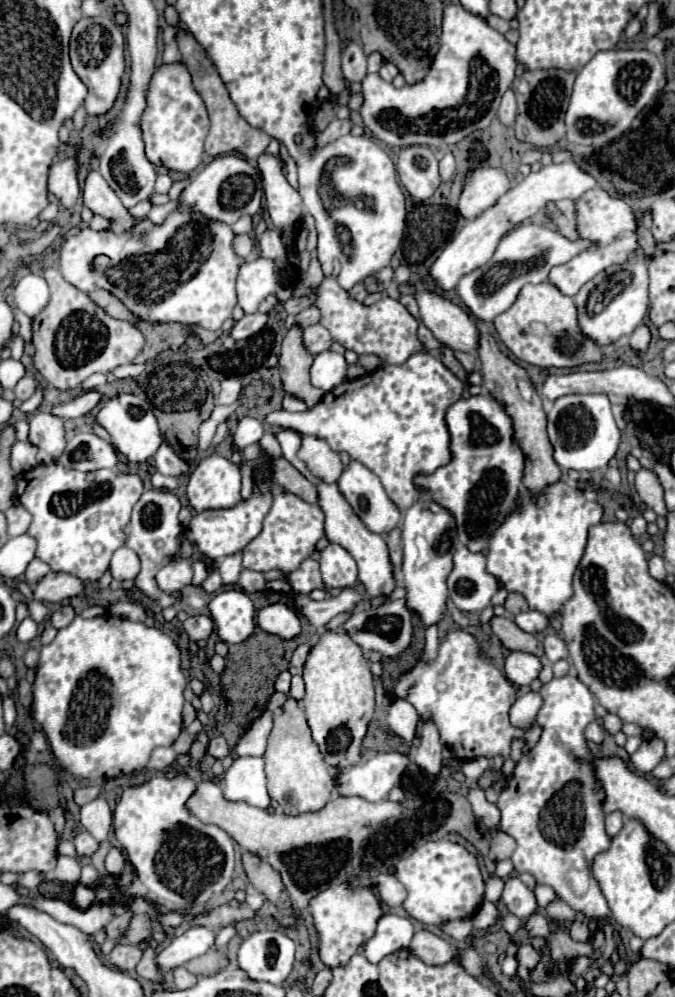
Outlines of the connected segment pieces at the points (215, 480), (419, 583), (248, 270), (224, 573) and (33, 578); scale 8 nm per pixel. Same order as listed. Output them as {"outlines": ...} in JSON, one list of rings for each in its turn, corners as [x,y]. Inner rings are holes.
{"outlines":[[[[212,452],[190,474],[186,494],[196,512],[230,508],[242,500],[240,470],[232,460]]],[[[422,498],[414,506],[410,506],[404,514],[402,526],[402,542],[404,542],[404,562],[402,562],[402,584],[406,586],[408,610],[420,614],[424,626],[436,624],[446,610],[446,578],[452,570],[452,556],[458,544],[456,520],[452,512],[434,502],[432,498]]],[[[264,256],[246,260],[240,266],[236,288],[238,288],[238,304],[242,306],[242,310],[246,314],[256,312],[258,304],[266,296],[276,294],[278,280],[274,276],[274,262]]],[[[232,554],[232,556],[226,556],[218,562],[218,572],[222,576],[222,582],[224,584],[236,584],[238,582],[238,576],[242,572],[242,554]]],[[[34,558],[34,560],[28,564],[24,576],[26,576],[26,582],[32,586],[34,582],[38,582],[38,578],[44,578],[48,572],[50,572],[50,566],[46,566],[40,558]]]]}

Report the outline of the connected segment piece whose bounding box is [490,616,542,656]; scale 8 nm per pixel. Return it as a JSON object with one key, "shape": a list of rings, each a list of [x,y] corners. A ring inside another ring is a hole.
{"shape":[[[494,616],[494,618],[490,620],[490,626],[492,626],[494,634],[500,638],[500,642],[502,642],[508,650],[520,650],[520,652],[530,652],[530,654],[542,656],[540,640],[538,640],[536,636],[524,632],[522,628],[518,628],[512,618]]]}

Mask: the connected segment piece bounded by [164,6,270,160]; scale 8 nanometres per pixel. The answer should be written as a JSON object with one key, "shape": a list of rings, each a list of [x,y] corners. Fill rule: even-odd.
{"shape":[[[168,6],[164,10],[164,18],[170,26],[176,28],[176,42],[178,42],[178,50],[180,50],[180,64],[184,64],[192,76],[192,86],[194,90],[200,94],[202,102],[206,104],[208,110],[208,118],[210,118],[210,132],[206,138],[206,146],[204,152],[208,156],[220,156],[220,154],[228,154],[228,152],[240,152],[244,158],[248,160],[258,160],[260,154],[264,154],[270,136],[264,134],[262,130],[252,128],[236,110],[236,106],[232,104],[228,90],[224,88],[224,82],[216,70],[216,66],[212,64],[212,60],[206,56],[206,50],[196,42],[196,38],[192,34],[188,34],[188,30],[178,26],[178,14],[174,10],[174,6]]]}

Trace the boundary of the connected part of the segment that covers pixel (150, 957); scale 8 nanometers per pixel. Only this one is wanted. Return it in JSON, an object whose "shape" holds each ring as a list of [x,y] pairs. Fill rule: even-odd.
{"shape":[[[152,946],[144,948],[144,956],[136,966],[136,974],[142,978],[148,978],[148,980],[162,980],[162,976],[156,970],[156,964],[154,964],[154,948]]]}

